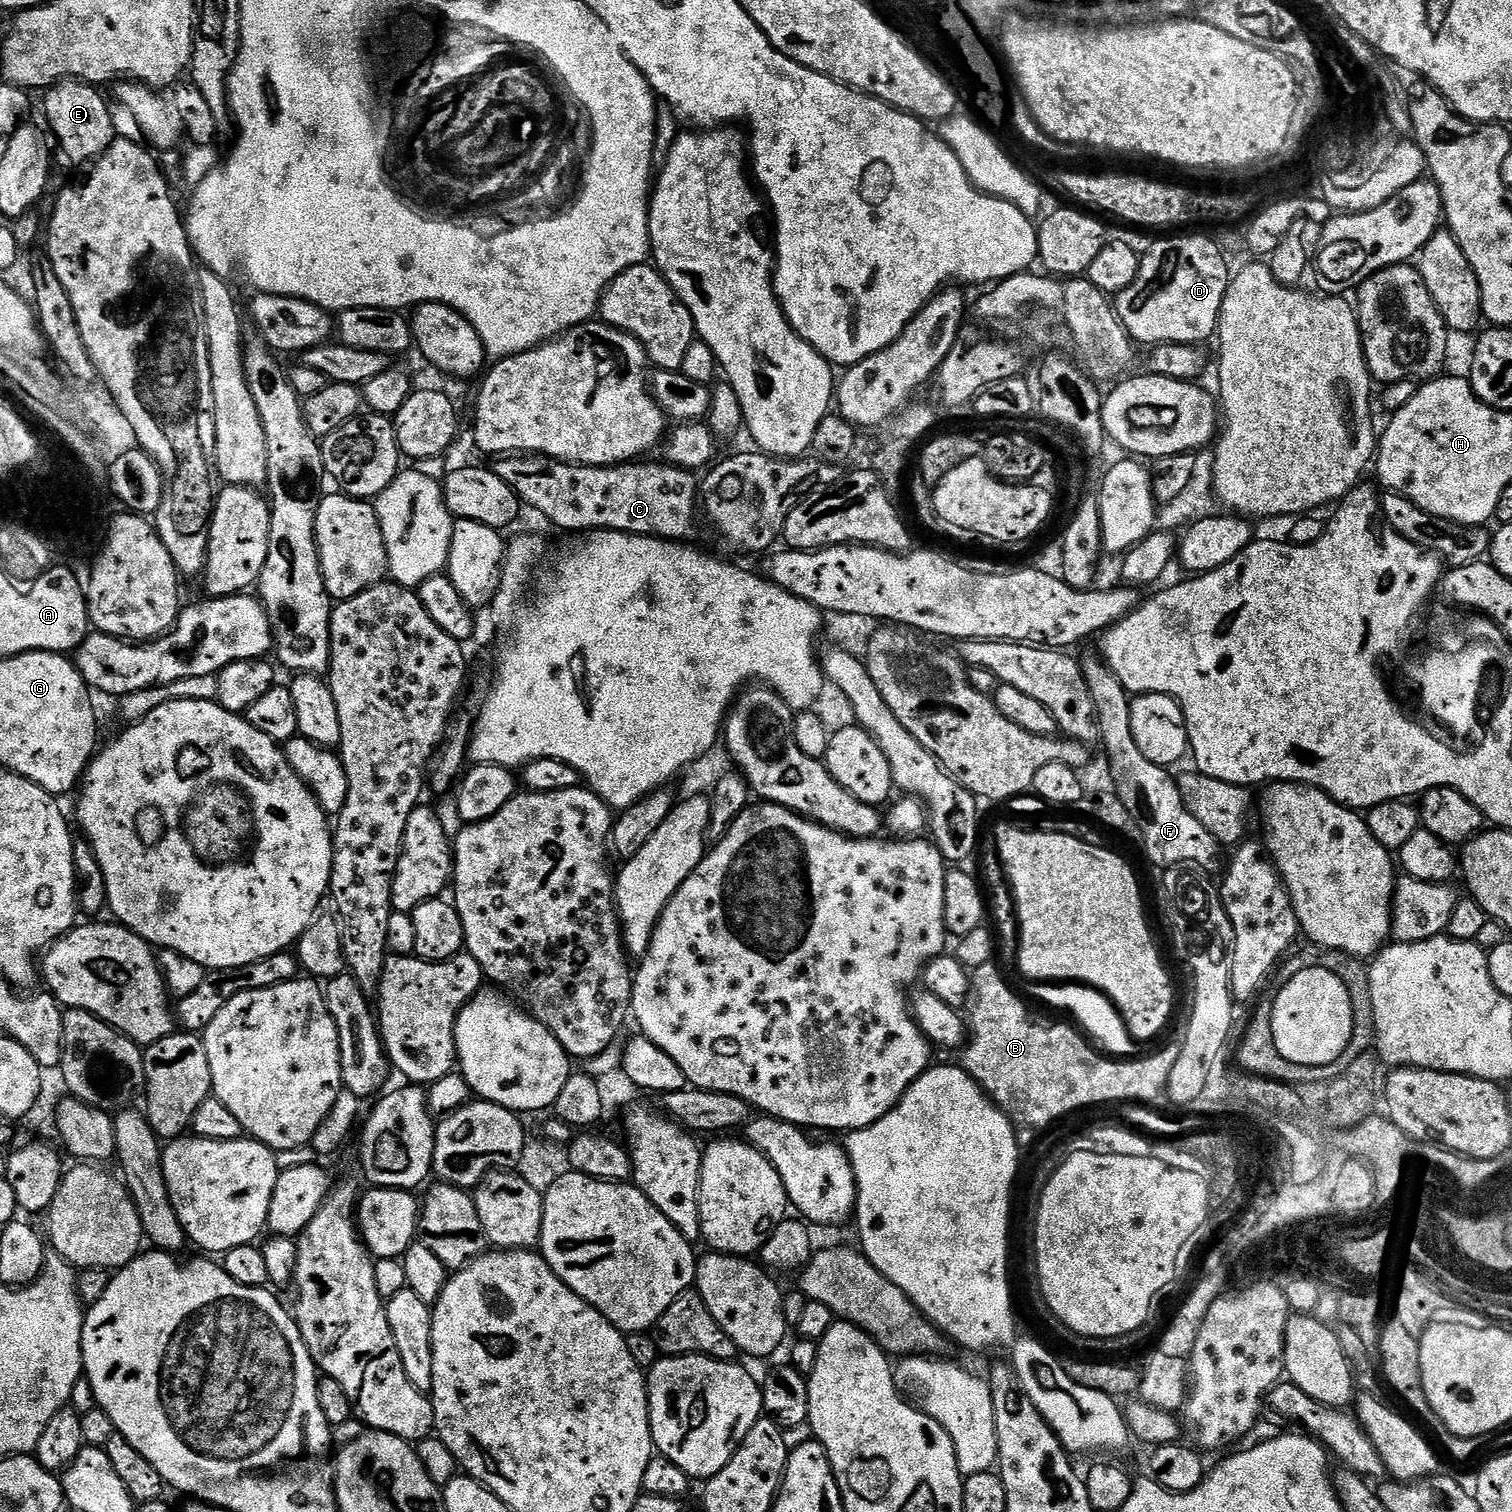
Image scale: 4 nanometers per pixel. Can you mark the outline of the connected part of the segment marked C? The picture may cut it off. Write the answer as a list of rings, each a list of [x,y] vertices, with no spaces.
[[[508,454],[497,459],[494,464],[494,471],[506,486],[510,486],[516,495],[520,497],[525,505],[528,504],[536,512],[541,512],[550,523],[564,532],[584,532],[580,534],[591,534],[594,532],[625,532],[635,536],[654,536],[658,540],[670,540],[673,542],[688,542],[696,532],[696,512],[698,516],[698,480],[691,471],[686,468],[675,468],[667,462],[660,464],[640,464],[644,462],[629,462],[627,464],[614,464],[607,468],[595,468],[589,464],[565,464],[562,460],[554,460],[551,456],[538,456],[535,454]]]

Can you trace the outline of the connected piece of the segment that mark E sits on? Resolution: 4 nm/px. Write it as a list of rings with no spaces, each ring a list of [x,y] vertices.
[[[62,80],[47,89],[44,96],[44,116],[56,139],[54,164],[60,168],[80,168],[91,165],[109,149],[112,140],[112,112],[95,87],[83,80]]]

